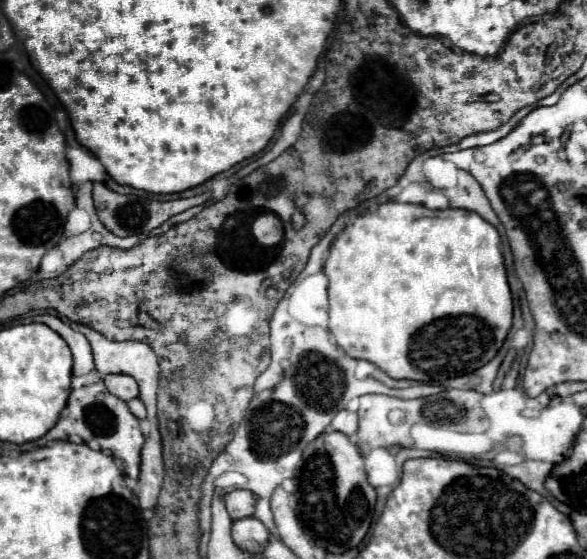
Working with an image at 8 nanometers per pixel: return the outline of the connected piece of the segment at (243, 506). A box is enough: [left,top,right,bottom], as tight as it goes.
[225,489,255,519]

